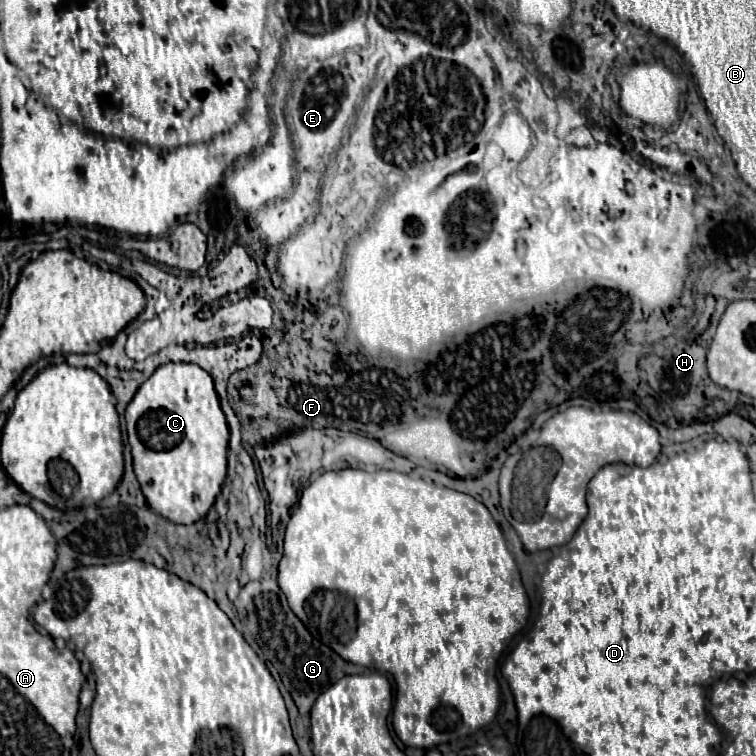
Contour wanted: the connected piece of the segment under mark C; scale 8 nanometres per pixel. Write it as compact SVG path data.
M163 364L125 410L133 468L147 504L177 524L195 524L213 506L227 478L229 426L211 376L197 364Z

